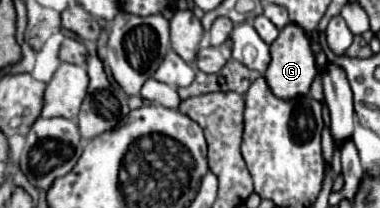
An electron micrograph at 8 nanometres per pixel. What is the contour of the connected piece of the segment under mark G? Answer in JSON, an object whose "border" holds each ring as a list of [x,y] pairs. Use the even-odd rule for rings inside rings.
{"border":[[[287,24],[279,32],[277,40],[271,44],[271,64],[265,72],[269,88],[273,90],[275,96],[285,100],[295,96],[305,96],[309,94],[309,86],[315,76],[317,76],[317,64],[315,64],[315,54],[307,32],[299,24]]]}

